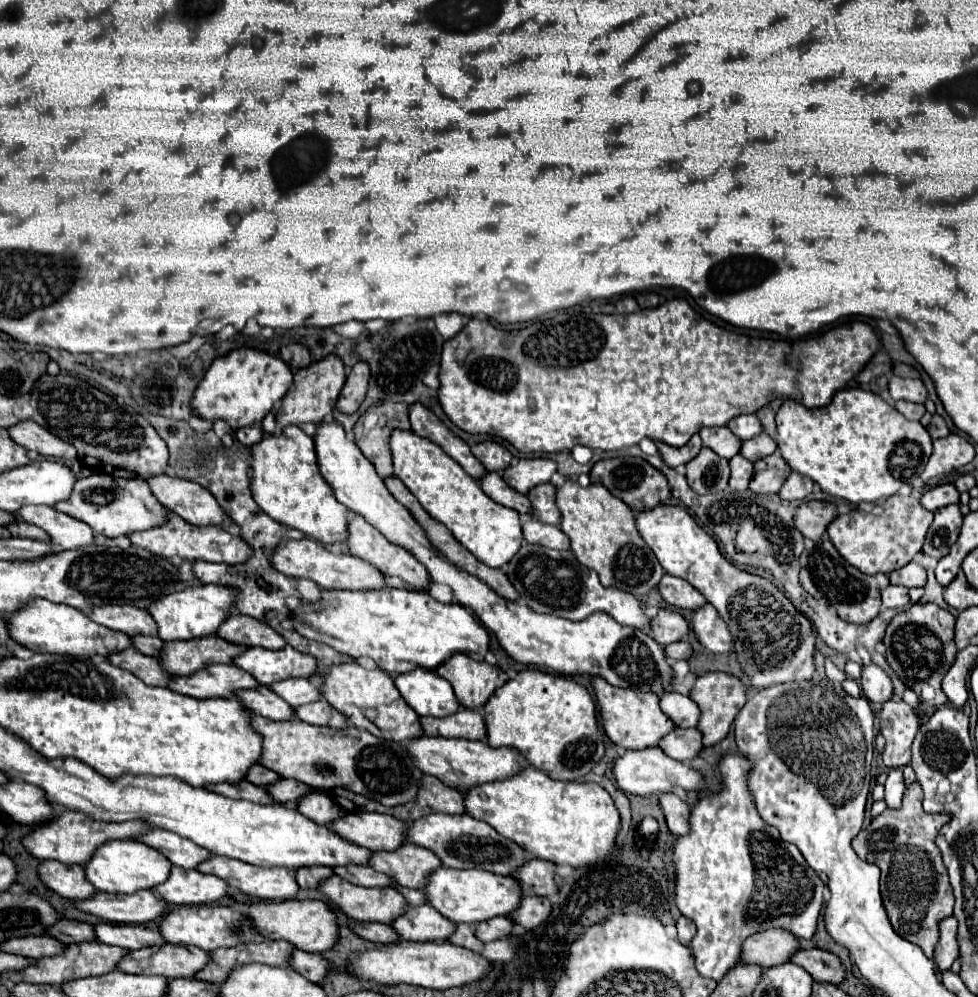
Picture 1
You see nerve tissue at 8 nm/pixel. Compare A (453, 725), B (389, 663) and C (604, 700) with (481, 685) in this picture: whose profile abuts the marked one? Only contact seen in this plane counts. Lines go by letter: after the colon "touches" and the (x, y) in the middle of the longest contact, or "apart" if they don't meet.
A: touches (471, 708)
B: touches (463, 654)
C: apart

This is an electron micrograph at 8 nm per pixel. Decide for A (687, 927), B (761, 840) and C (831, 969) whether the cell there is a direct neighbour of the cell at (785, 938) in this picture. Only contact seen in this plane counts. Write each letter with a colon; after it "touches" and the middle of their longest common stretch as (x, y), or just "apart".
A: apart
B: touches (765, 930)
C: touches (792, 953)

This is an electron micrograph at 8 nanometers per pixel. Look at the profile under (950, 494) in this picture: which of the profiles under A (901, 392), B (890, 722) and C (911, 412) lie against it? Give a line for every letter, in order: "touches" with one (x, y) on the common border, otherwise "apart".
A: apart
B: apart
C: apart

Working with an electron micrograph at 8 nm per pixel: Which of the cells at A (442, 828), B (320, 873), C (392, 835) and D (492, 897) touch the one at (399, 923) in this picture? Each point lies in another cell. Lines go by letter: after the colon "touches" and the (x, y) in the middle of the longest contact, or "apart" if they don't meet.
A: apart
B: apart
C: apart
D: touches (441, 914)

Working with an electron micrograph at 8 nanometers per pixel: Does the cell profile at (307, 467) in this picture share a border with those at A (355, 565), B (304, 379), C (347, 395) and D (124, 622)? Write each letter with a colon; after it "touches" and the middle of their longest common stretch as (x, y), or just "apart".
A: touches (318, 540)
B: touches (285, 427)
C: apart
D: apart

